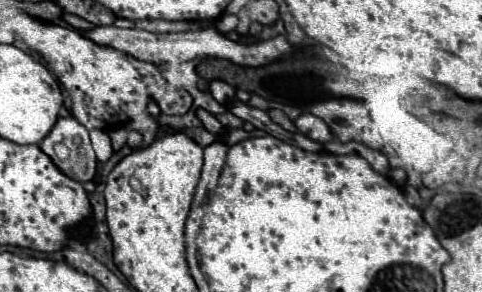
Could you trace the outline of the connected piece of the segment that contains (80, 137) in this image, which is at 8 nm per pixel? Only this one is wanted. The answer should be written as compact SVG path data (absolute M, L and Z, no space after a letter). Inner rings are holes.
M60 117L54 129L40 143L40 149L54 161L54 165L78 183L88 183L96 177L96 155L88 131L74 117ZM64 143L70 149L66 161L58 161L54 145Z

